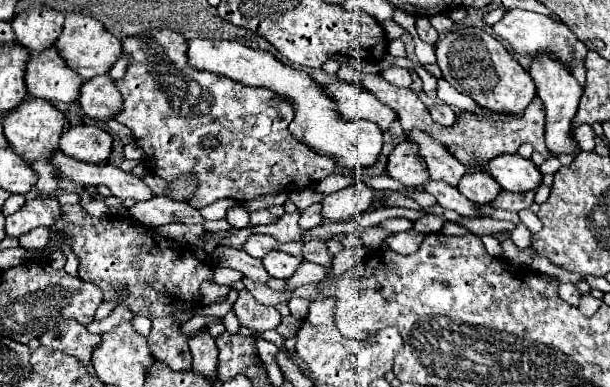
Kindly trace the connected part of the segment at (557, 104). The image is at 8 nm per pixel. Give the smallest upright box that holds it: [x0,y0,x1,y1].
[530,57,584,155]

